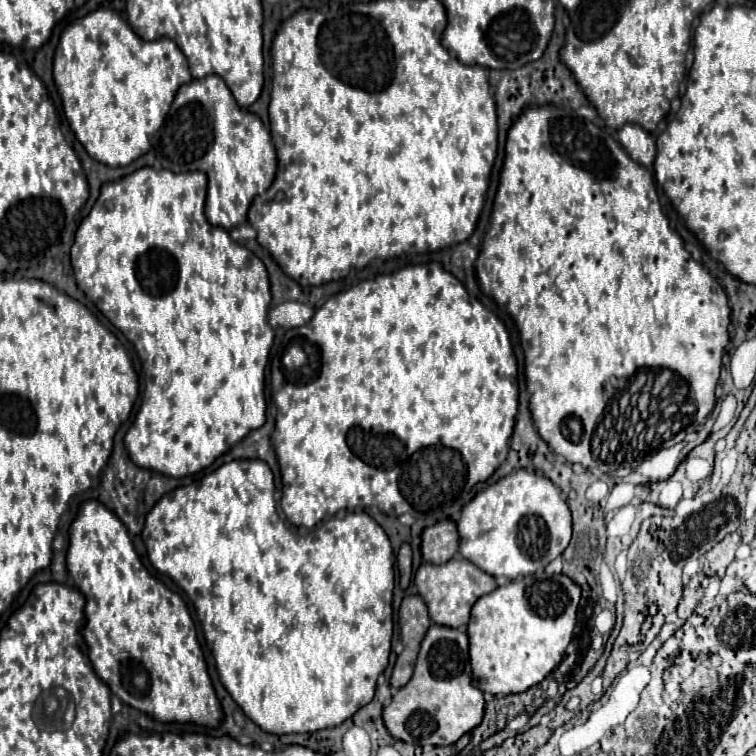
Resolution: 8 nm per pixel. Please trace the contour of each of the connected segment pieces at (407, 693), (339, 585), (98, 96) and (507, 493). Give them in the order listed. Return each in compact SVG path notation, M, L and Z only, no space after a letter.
M431 625L425 635L411 681L393 695L391 703L383 709L383 721L393 739L411 745L437 745L447 747L457 743L465 733L481 725L485 713L483 691L473 685L469 665L469 637L467 629L449 629Z
M243 459L221 465L217 471L207 473L205 477L193 481L187 487L179 487L171 493L171 499L161 497L161 501L149 513L149 521L145 521L143 541L149 553L149 561L159 573L169 575L191 599L197 609L197 617L201 621L207 645L213 651L217 671L221 683L235 699L235 703L245 711L245 715L259 725L263 731L273 735L287 733L313 733L329 727L337 727L343 721L351 719L363 705L371 703L375 697L377 677L385 671L391 653L391 637L393 637L393 550L385 531L367 515L367 513L347 513L343 519L329 519L315 529L313 535L302 536L279 519L275 507L275 485L273 473L265 461L259 459Z
M97 9L69 25L63 31L55 51L53 79L59 93L63 87L61 99L65 117L85 151L107 167L125 167L143 157L151 149L151 137L165 123L177 89L193 79L189 73L189 63L185 63L187 59L173 39L163 37L157 41L143 41L131 31L121 15L111 9Z
M519 469L489 485L485 491L477 493L461 511L457 527L461 537L459 553L467 561L471 561L493 577L505 575L507 579L517 579L519 575L531 575L539 567L547 567L567 549L571 541L571 511L567 507L563 491L555 487L547 477L543 477L541 473L529 473L525 469Z

